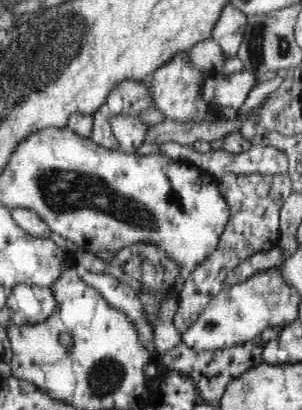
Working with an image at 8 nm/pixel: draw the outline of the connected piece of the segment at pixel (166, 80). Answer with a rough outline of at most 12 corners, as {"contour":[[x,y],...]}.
{"contour":[[181,51],[153,73],[152,102],[165,119],[208,117],[211,73]]}

